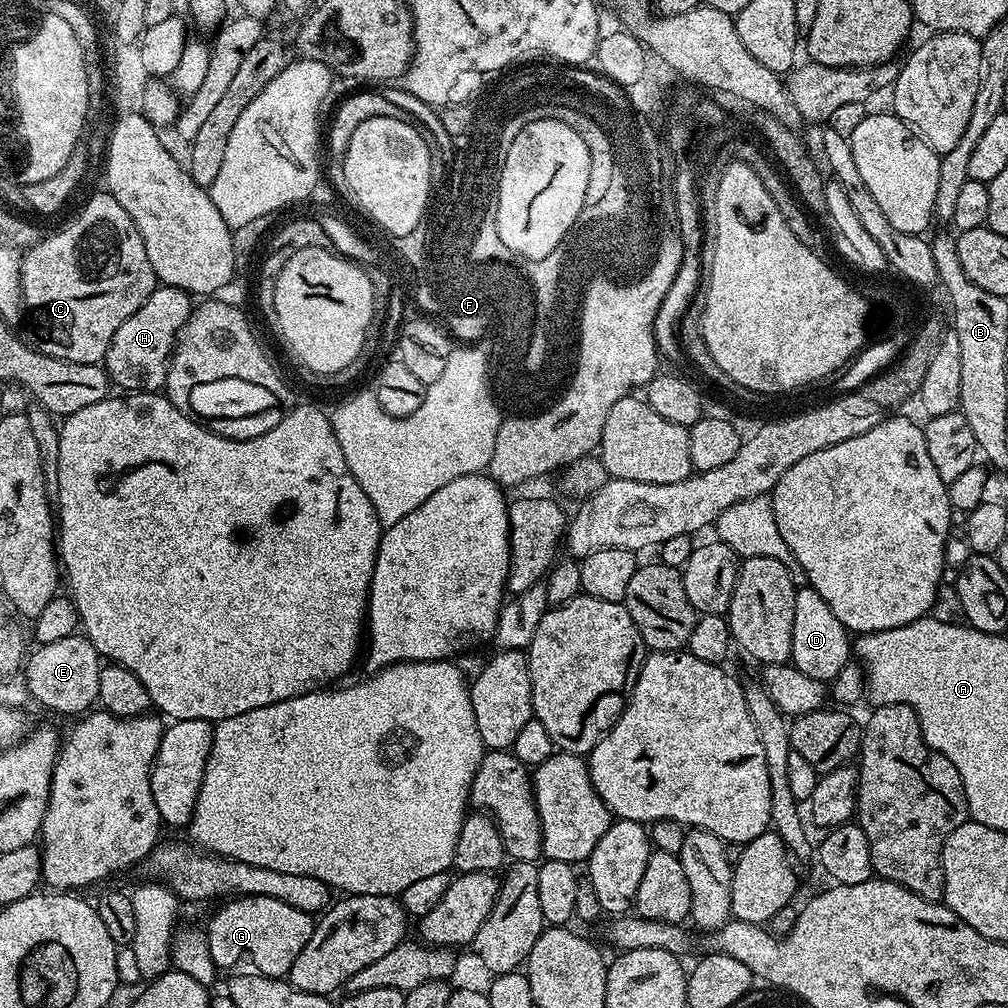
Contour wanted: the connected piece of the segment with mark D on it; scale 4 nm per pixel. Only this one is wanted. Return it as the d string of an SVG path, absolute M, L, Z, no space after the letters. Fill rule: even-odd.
M807 586L797 587L794 598L794 646L791 663L796 665L802 674L810 674L810 678L831 682L835 680L838 670L850 663L854 648L850 643L847 628L834 618L834 610L822 602L822 594Z

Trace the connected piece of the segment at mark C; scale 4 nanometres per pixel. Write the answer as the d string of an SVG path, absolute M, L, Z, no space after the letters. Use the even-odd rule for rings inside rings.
M107 190L90 197L65 228L58 229L53 236L45 235L22 257L21 298L23 311L28 312L30 343L42 354L66 362L100 364L118 326L122 326L122 322L126 322L126 318L130 318L130 314L134 314L134 310L138 310L138 306L142 306L158 287L150 258L146 258L142 234L138 234L130 214L122 210L120 203Z

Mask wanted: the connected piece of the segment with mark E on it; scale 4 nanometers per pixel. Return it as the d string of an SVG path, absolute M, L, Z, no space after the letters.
M73 634L58 638L58 642L41 644L35 650L37 652L27 657L22 668L27 695L52 712L87 713L98 700L98 678L102 667L102 657L88 637Z

